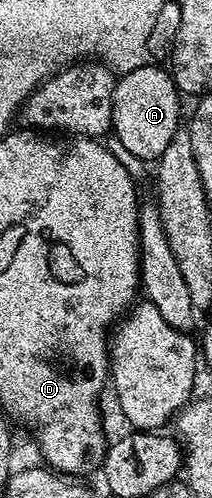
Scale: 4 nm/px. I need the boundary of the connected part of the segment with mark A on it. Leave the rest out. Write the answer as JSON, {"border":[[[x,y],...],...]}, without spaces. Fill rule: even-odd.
{"border":[[[155,63],[137,67],[137,71],[122,74],[115,82],[111,128],[113,137],[131,157],[154,162],[169,147],[169,139],[180,132],[179,100],[181,94],[175,79],[166,68],[158,69]]]}

